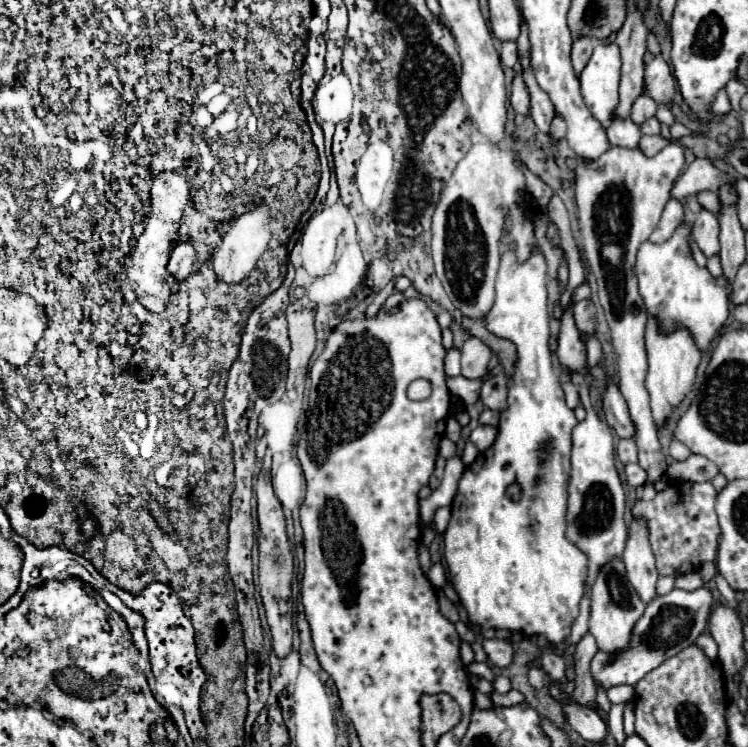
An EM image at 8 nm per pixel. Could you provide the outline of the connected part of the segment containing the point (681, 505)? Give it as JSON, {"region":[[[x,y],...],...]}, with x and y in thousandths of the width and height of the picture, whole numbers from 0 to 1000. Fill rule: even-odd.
{"region":[[[913,645],[894,648],[868,672],[849,672],[846,691],[857,691],[865,696],[870,731],[884,771],[908,771],[916,766],[929,766],[937,755],[953,752],[959,747],[961,701],[956,688],[956,664],[959,659],[951,645]]]}

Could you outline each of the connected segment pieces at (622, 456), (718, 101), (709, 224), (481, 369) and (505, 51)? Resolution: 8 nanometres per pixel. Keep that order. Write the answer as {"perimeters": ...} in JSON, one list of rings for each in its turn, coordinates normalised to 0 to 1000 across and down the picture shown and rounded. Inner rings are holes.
{"perimeters":[[[[836,586],[836,589],[828,589],[825,594],[825,613],[833,618],[833,621],[841,621],[841,618],[852,618],[852,597],[844,586]]],[[[969,119],[961,120],[959,129],[956,129],[956,134],[953,134],[953,139],[951,139],[953,153],[969,153],[969,150],[975,150],[977,146],[979,142]],[[964,141],[967,141],[967,143],[964,143]]],[[[937,281],[926,300],[926,321],[934,335],[951,345],[961,337],[961,295],[948,281]]],[[[624,452],[616,466],[616,503],[619,506],[646,506],[656,469],[638,452]]],[[[672,56],[672,64],[670,64],[670,83],[680,91],[686,91],[691,86],[691,62],[689,56]]]]}

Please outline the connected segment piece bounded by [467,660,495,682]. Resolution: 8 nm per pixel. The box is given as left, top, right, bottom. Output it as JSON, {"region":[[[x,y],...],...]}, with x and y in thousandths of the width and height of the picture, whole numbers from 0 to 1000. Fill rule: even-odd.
{"region":[[[630,886],[627,892],[624,892],[624,897],[630,900],[630,902],[635,902],[635,905],[643,905],[643,908],[651,908],[654,913],[659,913],[659,908],[662,908],[662,900],[659,900],[659,894],[654,892],[654,889],[648,889],[648,886]]]}

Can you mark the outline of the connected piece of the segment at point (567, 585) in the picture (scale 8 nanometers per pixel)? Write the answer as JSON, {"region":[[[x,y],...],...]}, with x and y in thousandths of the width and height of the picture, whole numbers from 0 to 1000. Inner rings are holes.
{"region":[[[718,332],[713,335],[710,345],[699,353],[694,353],[689,348],[689,340],[683,335],[675,335],[670,340],[670,359],[667,359],[667,367],[664,367],[664,380],[662,380],[662,391],[664,391],[664,399],[662,399],[662,407],[656,412],[656,418],[651,420],[648,431],[651,431],[651,442],[667,452],[675,452],[680,458],[686,458],[691,463],[691,485],[689,485],[689,501],[686,506],[678,511],[678,546],[670,549],[670,562],[667,562],[667,584],[664,589],[659,592],[659,597],[640,608],[638,616],[622,629],[616,645],[614,645],[614,656],[606,667],[606,675],[603,675],[603,699],[598,704],[598,712],[595,712],[595,752],[600,758],[600,768],[603,768],[603,782],[608,787],[608,793],[614,795],[614,803],[616,809],[622,811],[624,822],[627,822],[627,830],[638,838],[643,838],[646,843],[651,841],[675,841],[675,843],[686,843],[686,846],[697,846],[702,851],[710,851],[710,849],[726,849],[731,851],[731,857],[737,862],[750,862],[753,857],[758,857],[758,851],[763,849],[763,838],[774,822],[774,803],[779,801],[782,795],[782,774],[785,774],[785,744],[771,734],[766,731],[758,720],[755,720],[755,685],[758,685],[758,645],[761,645],[761,632],[763,632],[763,618],[761,618],[761,610],[763,610],[763,576],[766,570],[771,568],[771,560],[766,554],[763,546],[758,546],[755,541],[755,527],[750,522],[750,514],[747,514],[747,506],[745,501],[739,498],[737,493],[737,471],[734,471],[734,418],[731,418],[731,353],[729,353],[729,343],[726,337],[721,337]],[[686,645],[694,645],[699,651],[699,664],[697,669],[686,672],[680,669],[680,664],[675,661],[678,651],[686,648]]]}

